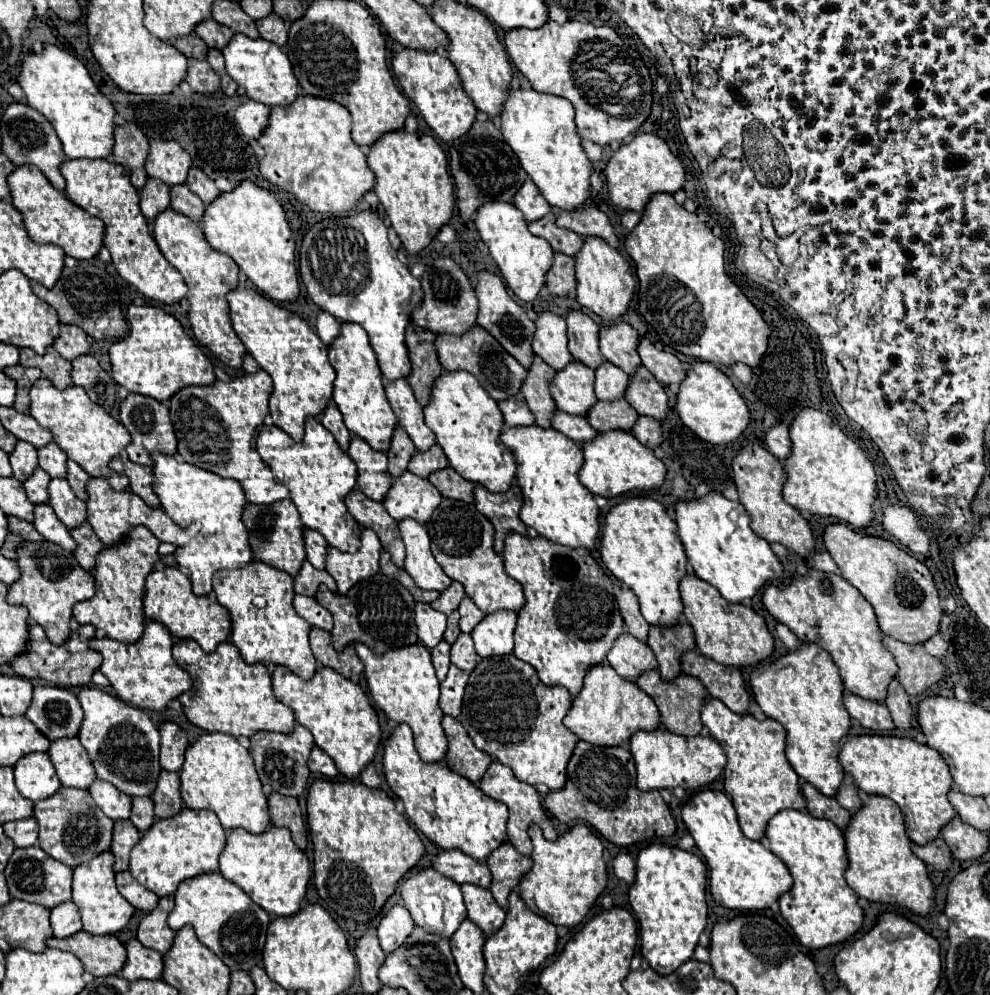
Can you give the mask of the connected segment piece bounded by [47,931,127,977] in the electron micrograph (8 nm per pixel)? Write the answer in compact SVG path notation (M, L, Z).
M87 931L75 933L75 937L69 939L47 939L47 947L69 951L79 957L83 963L85 973L91 973L95 977L101 975L113 975L121 969L121 965L127 959L123 943L113 935L89 935Z

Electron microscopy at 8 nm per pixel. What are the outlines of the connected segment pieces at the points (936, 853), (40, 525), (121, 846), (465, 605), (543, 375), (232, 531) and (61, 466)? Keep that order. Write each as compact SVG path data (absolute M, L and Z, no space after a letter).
M937 837L935 841L929 841L927 845L915 845L915 843L911 843L911 851L913 851L919 859L923 859L925 863L931 863L931 865L933 865L935 869L939 869L939 871L949 869L951 863L953 863L951 851L949 851L947 843L945 843L941 837Z
M39 503L35 505L35 519L33 519L33 527L51 543L61 545L67 551L75 549L75 541L71 539L71 535L67 533L67 527L55 517L53 509L47 503Z
M115 821L113 825L113 841L111 853L115 855L115 871L125 871L129 865L129 851L139 841L139 831L131 825L131 821Z
M465 597L463 601L461 601L461 605L459 605L459 615L461 615L461 619L459 619L459 627L461 627L461 631L465 631L465 633L471 633L473 631L473 627L483 619L483 611L469 599L469 597Z
M533 355L533 363L527 369L527 377L523 379L523 399L531 413L535 415L535 423L541 427L551 427L551 413L555 411L555 403L551 401L547 381L551 381L555 369L551 369L539 355Z
M151 453L153 459L153 489L161 501L163 511L181 527L189 527L199 521L199 533L183 547L177 547L173 557L177 565L189 575L195 595L207 595L211 591L213 573L219 569L235 569L253 561L253 553L247 541L247 529L241 523L241 511L245 501L243 489L235 479L223 479L215 473L187 465L175 455Z
M49 443L45 447L39 447L37 453L39 453L39 467L41 469L45 469L51 477L65 477L67 455L59 449L59 445Z

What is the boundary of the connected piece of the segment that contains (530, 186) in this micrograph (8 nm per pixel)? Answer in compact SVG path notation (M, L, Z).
M527 179L525 185L521 185L519 193L515 193L513 205L525 215L525 219L529 223L537 221L539 217L545 217L547 213L551 213L551 205L541 197L539 189L535 187L535 183L531 179Z

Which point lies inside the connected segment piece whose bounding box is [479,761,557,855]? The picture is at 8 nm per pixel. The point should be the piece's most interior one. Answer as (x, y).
(499, 783)

